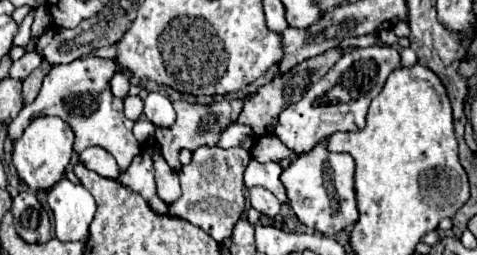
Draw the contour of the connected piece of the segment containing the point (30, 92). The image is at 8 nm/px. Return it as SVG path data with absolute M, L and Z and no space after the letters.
M42 62L28 78L22 80L22 98L24 98L24 104L30 104L38 96L40 86L42 86L42 80L50 72L50 68L52 66L48 62Z

